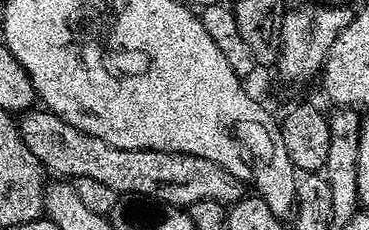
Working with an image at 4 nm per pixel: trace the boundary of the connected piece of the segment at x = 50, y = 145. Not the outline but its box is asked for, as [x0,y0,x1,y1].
[19,108,245,208]

